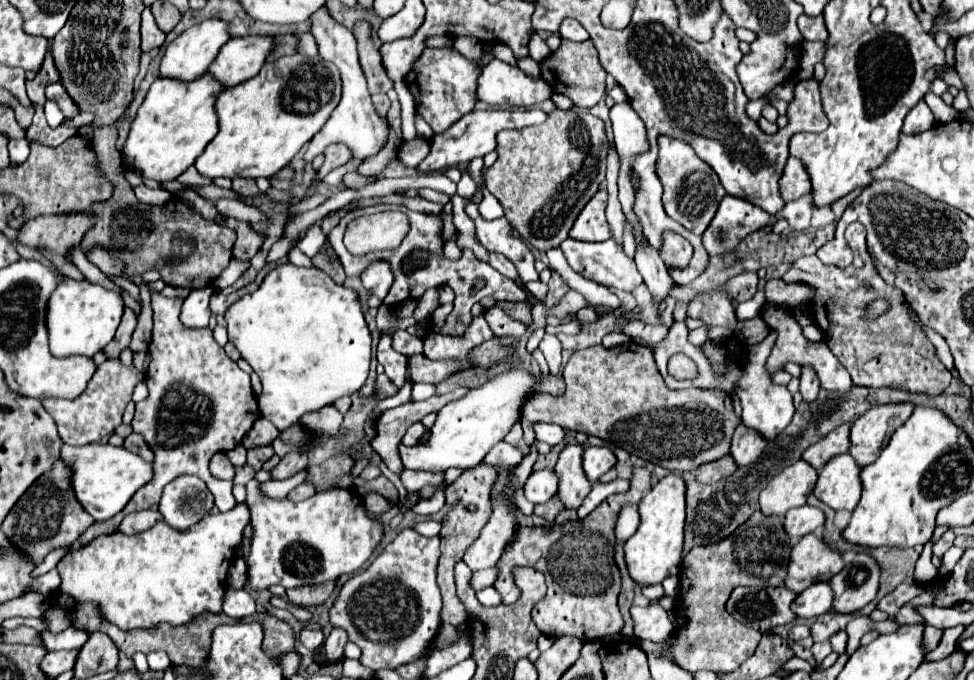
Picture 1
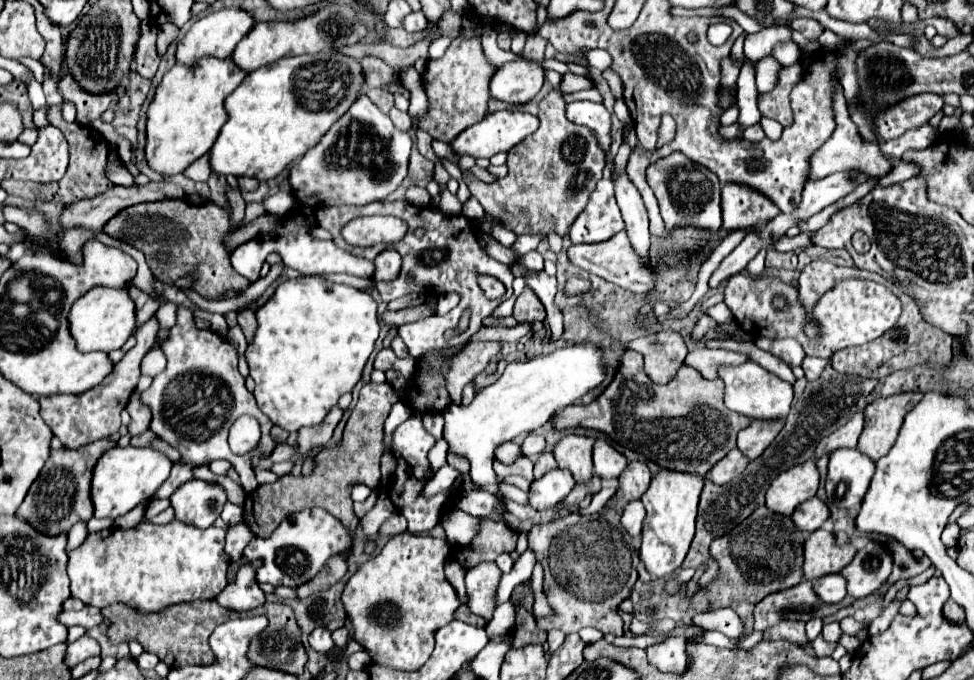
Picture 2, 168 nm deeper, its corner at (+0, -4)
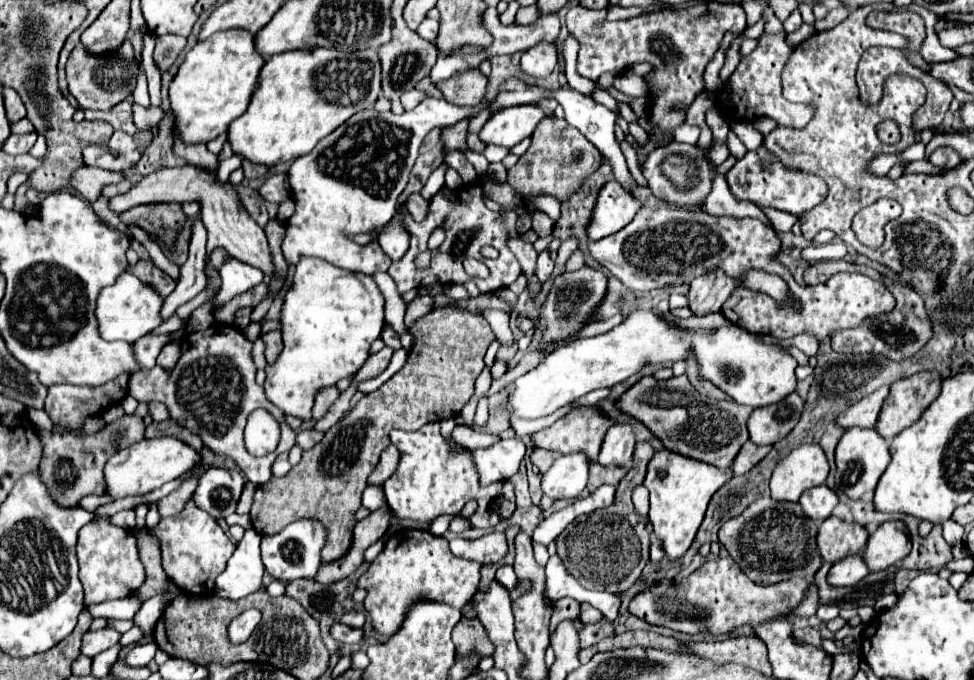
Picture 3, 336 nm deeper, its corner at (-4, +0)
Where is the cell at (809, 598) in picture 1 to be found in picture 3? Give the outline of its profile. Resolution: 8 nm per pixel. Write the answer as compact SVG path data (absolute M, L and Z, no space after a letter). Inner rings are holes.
M861 554L845 558L841 562L835 562L827 574L827 582L831 586L855 586L861 578L865 578L869 572L865 568L865 562Z

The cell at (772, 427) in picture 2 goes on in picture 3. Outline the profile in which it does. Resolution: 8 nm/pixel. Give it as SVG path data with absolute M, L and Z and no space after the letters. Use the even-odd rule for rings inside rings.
M797 392L789 394L785 400L755 408L749 418L749 440L763 446L763 444L775 444L781 438L785 438L793 426L797 424L803 410L803 400L797 396Z

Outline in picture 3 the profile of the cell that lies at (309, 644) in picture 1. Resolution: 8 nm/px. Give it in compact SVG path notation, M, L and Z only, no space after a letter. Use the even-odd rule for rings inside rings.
M335 622L335 624L331 626L329 634L331 634L331 638L337 640L339 644L357 644L357 642L361 640L361 636L363 636L363 630L361 630L361 628L355 630L355 628L349 628L349 626L345 626L345 624Z

